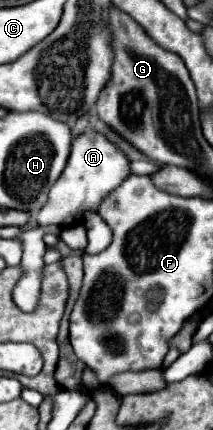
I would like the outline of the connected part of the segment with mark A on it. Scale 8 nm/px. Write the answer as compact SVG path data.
M88 130L82 136L72 140L72 154L68 160L68 166L64 174L58 178L58 182L52 186L46 206L38 212L38 226L74 226L80 224L82 214L86 210L96 210L100 200L112 192L122 180L130 174L128 158L120 148L116 148L112 142L108 142L102 134Z

